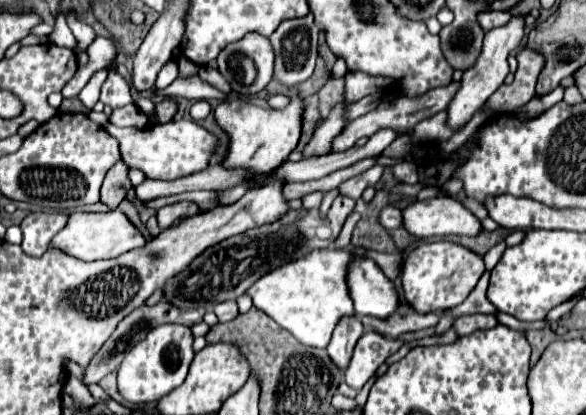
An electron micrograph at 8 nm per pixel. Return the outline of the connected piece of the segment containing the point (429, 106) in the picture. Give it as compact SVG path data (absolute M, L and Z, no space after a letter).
M456 79L450 85L446 87L439 87L432 89L421 95L420 97L414 97L414 99L408 99L408 97L398 97L396 101L382 101L376 109L372 109L370 113L366 113L364 117L358 117L354 121L350 121L340 135L334 137L332 141L332 151L346 151L350 147L354 147L354 143L360 139L360 137L372 137L376 131L380 129L394 129L396 135L408 135L416 123L420 123L422 119L428 119L440 111L446 111L454 95L456 89L460 87L460 81Z

